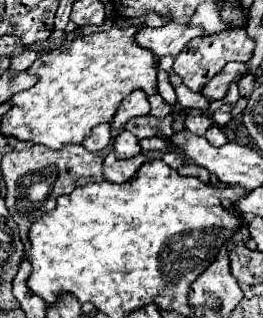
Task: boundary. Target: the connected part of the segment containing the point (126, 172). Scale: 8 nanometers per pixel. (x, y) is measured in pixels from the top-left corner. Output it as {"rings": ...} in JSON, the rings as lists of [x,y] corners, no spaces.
{"rings":[[[109,152],[103,158],[103,176],[105,176],[107,182],[121,184],[121,182],[127,182],[129,178],[133,178],[133,174],[145,162],[147,162],[147,156],[145,154],[137,154],[137,156],[129,158],[129,160],[119,160],[119,158],[115,158],[113,152]]]}

